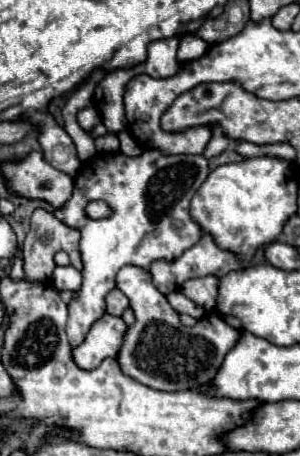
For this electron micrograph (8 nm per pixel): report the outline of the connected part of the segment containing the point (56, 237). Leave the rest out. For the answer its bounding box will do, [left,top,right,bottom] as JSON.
[21,210,81,282]

